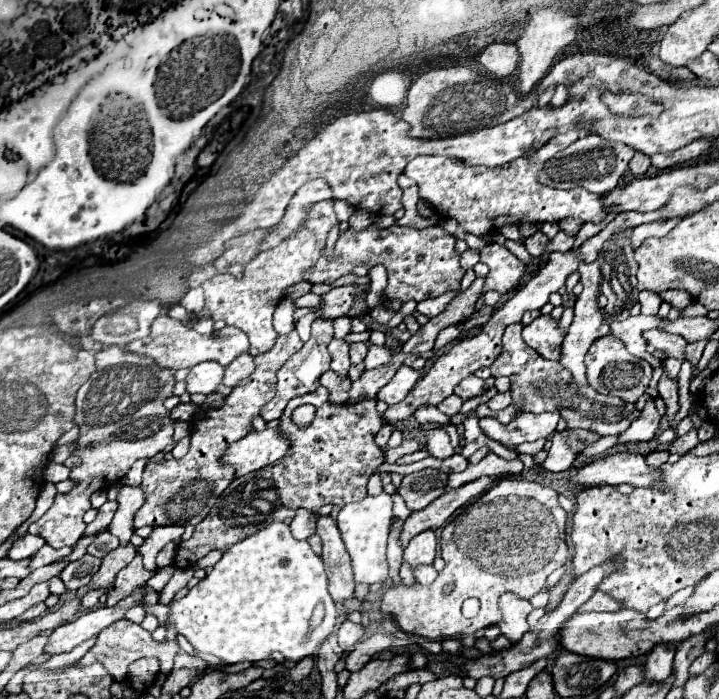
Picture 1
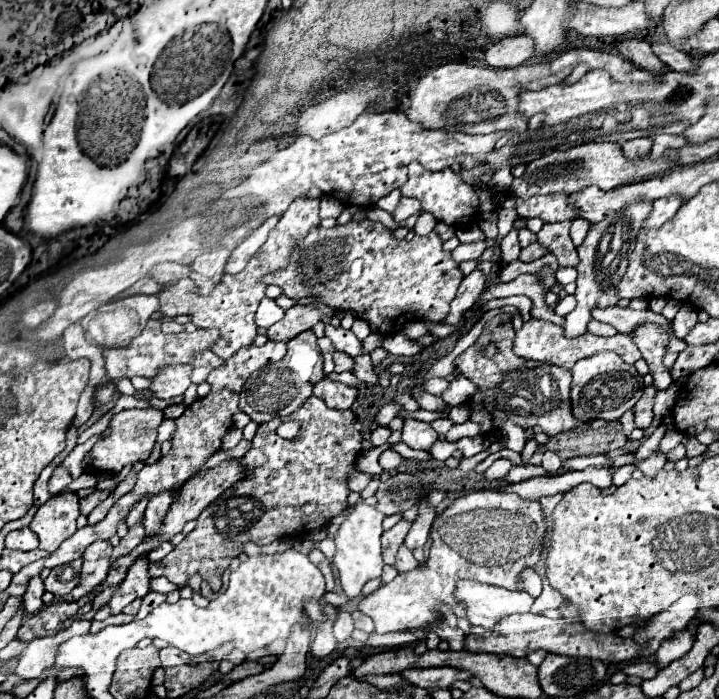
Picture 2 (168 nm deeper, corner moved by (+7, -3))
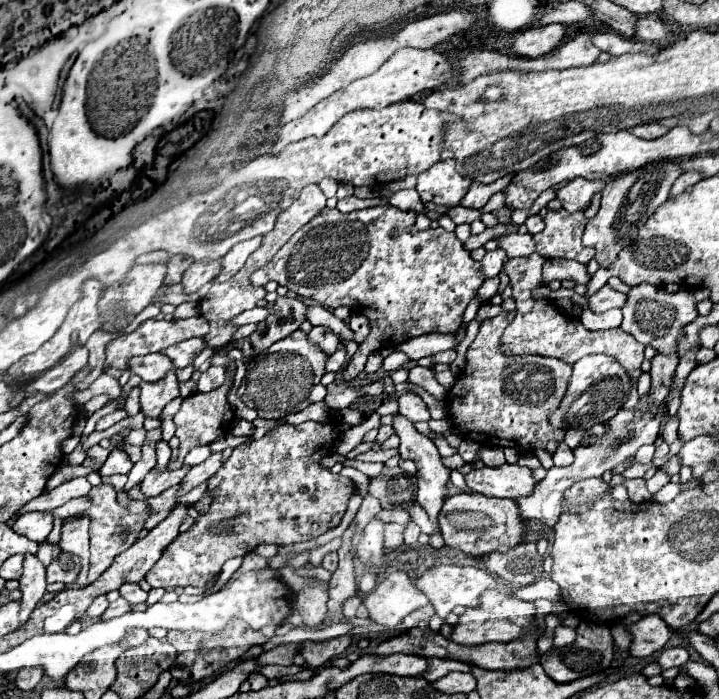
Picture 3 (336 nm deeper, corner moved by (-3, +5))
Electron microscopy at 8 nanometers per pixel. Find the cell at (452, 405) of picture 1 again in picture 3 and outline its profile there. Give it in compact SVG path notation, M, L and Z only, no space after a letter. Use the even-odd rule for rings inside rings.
M413 366L413 368L409 370L409 382L421 386L423 390L427 390L427 392L429 392L433 398L437 398L437 400L443 400L443 398L447 396L447 390L435 380L431 368Z

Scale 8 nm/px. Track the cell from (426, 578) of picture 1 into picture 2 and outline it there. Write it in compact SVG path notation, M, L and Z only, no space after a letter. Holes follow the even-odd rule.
M403 544L401 550L397 552L397 562L395 562L395 568L399 572L409 572L409 570L415 570L419 566L419 562L415 560L415 556L411 554L411 550Z

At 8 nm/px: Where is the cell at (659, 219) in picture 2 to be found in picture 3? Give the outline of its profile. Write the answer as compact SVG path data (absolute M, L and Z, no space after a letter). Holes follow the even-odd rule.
M695 172L681 174L681 176L675 180L673 188L671 188L671 196L679 196L679 194L683 194L683 190L687 190L687 188L693 186L693 184L697 184L699 180L701 180L701 174L695 174Z

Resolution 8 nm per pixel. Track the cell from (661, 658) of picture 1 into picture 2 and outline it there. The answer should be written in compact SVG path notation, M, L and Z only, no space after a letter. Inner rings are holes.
M683 630L683 632L673 634L673 636L671 636L669 640L665 640L665 642L661 644L661 648L655 652L655 662L657 662L661 668L665 668L665 666L671 664L673 660L685 656L685 654L691 650L693 642L695 642L695 634L689 634L689 630Z

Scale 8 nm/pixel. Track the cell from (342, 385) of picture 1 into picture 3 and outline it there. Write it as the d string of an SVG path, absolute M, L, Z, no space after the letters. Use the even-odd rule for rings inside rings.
M331 382L327 386L325 404L333 410L349 408L359 396L379 396L383 394L383 382L371 382L365 386L349 386L343 382Z

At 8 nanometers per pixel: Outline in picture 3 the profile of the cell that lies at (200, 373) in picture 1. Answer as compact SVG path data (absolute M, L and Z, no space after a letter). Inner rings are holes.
M147 354L139 358L131 358L131 374L141 376L145 382L159 382L169 372L177 372L171 358L165 354Z

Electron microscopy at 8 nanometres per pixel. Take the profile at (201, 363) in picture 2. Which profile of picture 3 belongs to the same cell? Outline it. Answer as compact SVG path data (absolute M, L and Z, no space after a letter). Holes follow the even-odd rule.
M191 338L187 342L181 342L181 344L175 344L175 346L169 346L167 350L163 350L163 354L169 354L169 358L175 362L177 368L185 368L185 366L191 366L195 362L195 358L207 348L205 340L201 338Z

